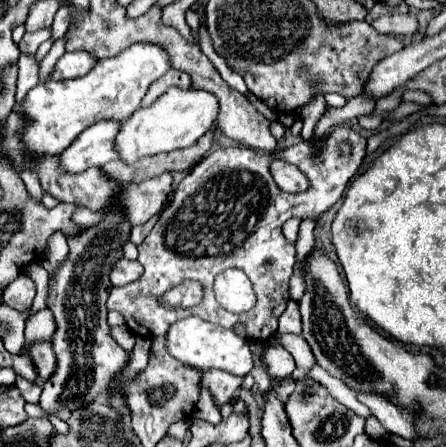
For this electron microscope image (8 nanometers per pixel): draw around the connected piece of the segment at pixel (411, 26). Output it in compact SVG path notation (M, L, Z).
M394 12L394 14L384 14L374 22L372 26L380 34L394 34L394 36L408 36L418 32L418 18L410 12Z

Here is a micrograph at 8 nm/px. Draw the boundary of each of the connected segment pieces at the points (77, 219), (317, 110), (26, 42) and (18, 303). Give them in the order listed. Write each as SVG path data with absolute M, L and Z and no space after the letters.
M77 207L72 220L75 224L81 227L88 227L94 224L98 224L102 220L102 214L99 212L92 212L84 207Z
M316 96L316 98L312 98L306 106L298 108L298 114L304 118L302 140L306 140L306 142L312 140L314 128L316 128L316 124L318 124L318 120L322 118L324 110L326 110L326 100L324 100L324 96Z
M51 28L41 29L40 32L32 32L32 34L24 34L24 38L18 42L18 50L22 54L34 54L38 50L38 46L42 42L46 42L51 38Z
M20 274L12 284L8 284L8 288L4 290L4 296L2 296L2 302L18 312L30 312L32 308L32 300L36 296L36 286L34 282Z

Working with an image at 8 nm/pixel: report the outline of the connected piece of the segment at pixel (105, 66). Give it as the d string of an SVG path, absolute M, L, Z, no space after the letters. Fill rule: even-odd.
M140 42L128 46L114 58L98 60L82 78L74 80L46 80L32 88L22 104L16 104L14 110L32 118L32 124L22 134L22 146L30 154L60 154L82 130L98 122L100 118L124 120L140 108L148 86L164 76L172 64L168 64L168 52L158 44Z

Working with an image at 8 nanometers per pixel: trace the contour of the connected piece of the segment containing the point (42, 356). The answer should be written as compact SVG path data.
M38 342L30 348L30 356L34 358L34 364L38 368L38 380L44 382L50 378L50 374L54 372L54 364L56 364L56 358L54 358L54 352L52 352L52 346L50 342Z

